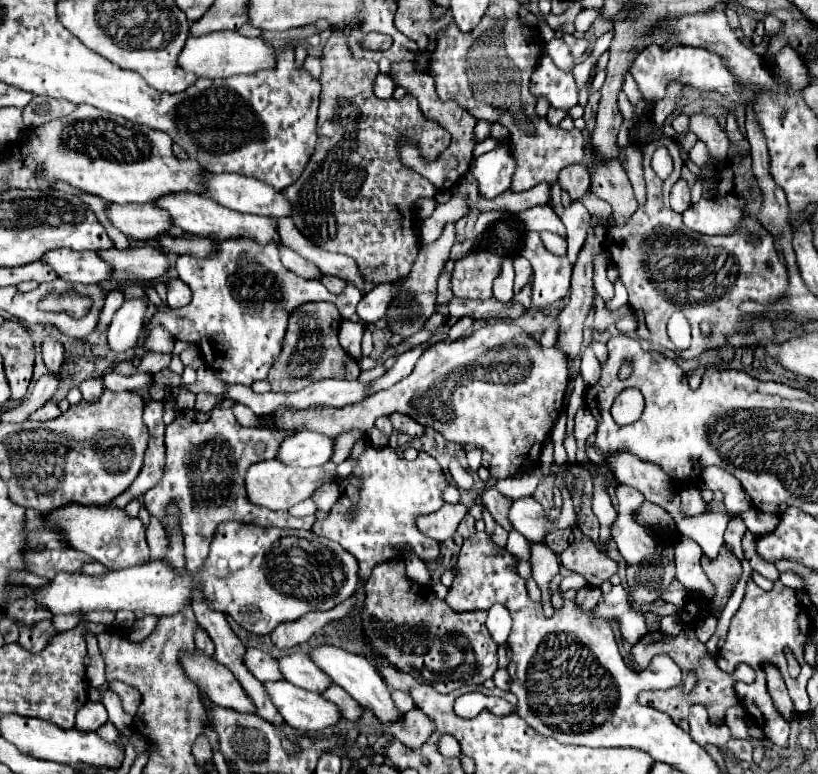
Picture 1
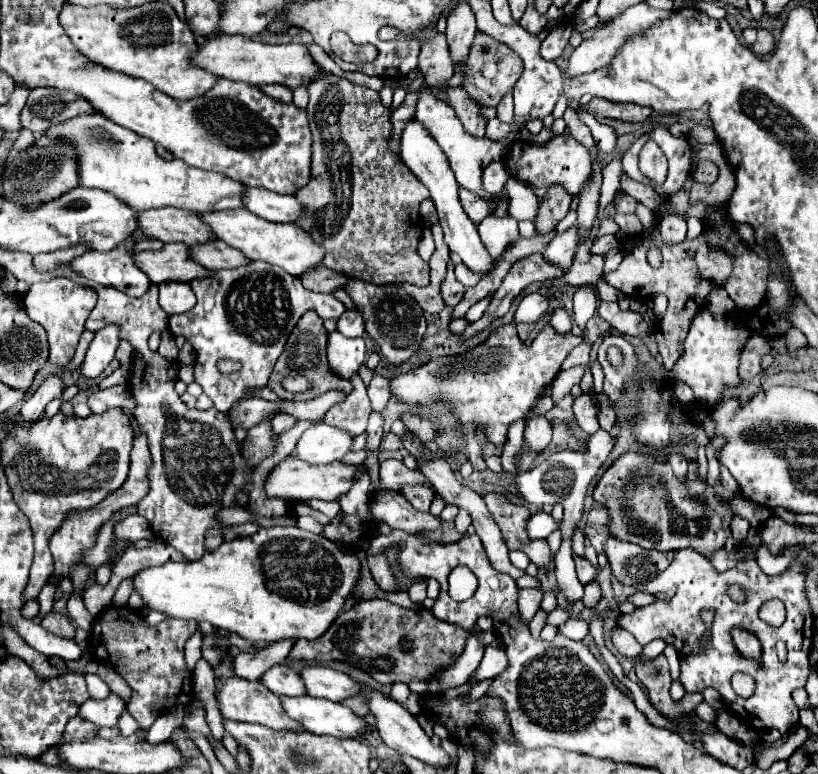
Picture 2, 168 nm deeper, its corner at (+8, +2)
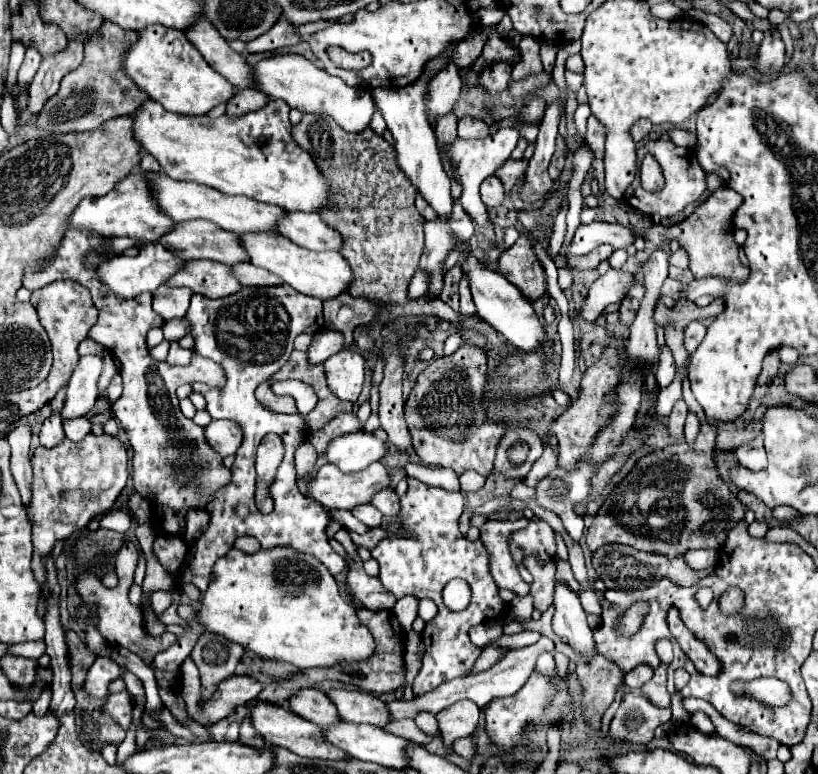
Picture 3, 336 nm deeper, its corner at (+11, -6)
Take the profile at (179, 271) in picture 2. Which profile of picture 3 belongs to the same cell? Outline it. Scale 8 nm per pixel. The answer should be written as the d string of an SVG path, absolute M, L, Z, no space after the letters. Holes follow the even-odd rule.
M186 260L182 270L172 274L166 284L176 288L186 286L192 292L208 298L230 296L230 292L238 292L238 288L242 288L242 284L230 276L226 264L212 260Z

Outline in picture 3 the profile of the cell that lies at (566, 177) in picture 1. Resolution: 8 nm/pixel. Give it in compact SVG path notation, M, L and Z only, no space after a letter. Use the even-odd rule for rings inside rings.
M534 234L520 236L514 246L502 252L498 260L498 272L506 276L514 286L518 286L524 296L538 298L546 288L544 268L538 262L532 246Z

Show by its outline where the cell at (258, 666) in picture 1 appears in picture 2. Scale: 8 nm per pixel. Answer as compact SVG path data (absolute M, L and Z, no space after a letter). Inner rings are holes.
M277 664L265 672L261 684L265 684L277 696L303 696L305 684L301 684L301 674L285 664Z

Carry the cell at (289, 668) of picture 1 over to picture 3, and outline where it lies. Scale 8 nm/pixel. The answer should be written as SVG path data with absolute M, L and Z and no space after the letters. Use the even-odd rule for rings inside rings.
M328 690L326 696L330 702L336 706L338 714L346 722L356 722L356 724L374 724L374 726L384 726L390 722L386 704L376 698L374 694L362 692L362 690Z

